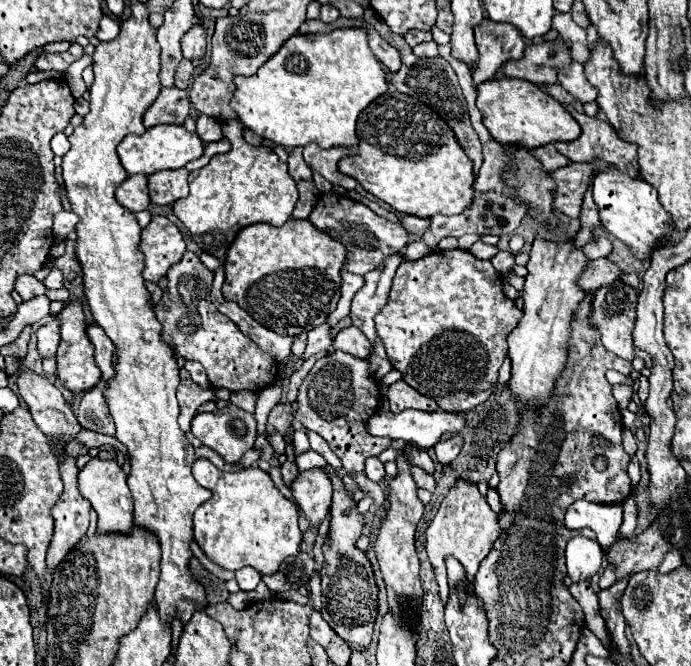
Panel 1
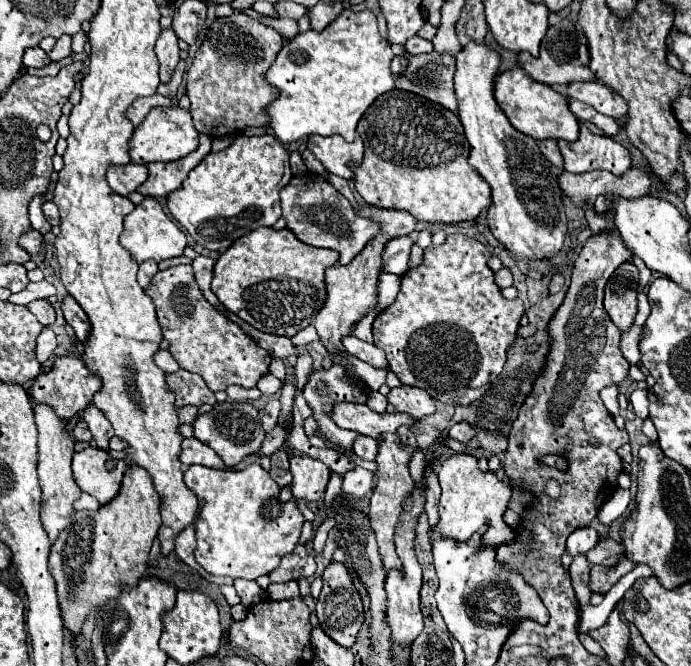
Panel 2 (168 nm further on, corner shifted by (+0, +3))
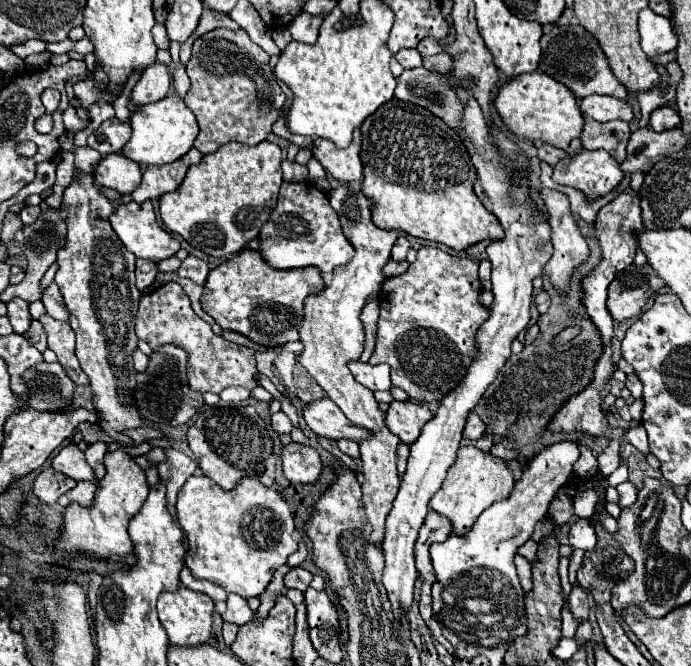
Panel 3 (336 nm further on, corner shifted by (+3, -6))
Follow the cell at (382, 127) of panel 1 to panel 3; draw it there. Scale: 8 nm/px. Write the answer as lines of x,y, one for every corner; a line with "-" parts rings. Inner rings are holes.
390,100
382,104
362,124
360,154
364,164
362,192
376,202
372,210
372,220
378,228
402,230
408,236
440,242
456,252
462,252
482,240
500,240
504,236
498,218
490,210
486,210
486,206
474,192
476,170
470,160
468,148
464,146
458,132
446,126
434,114
430,114
430,110
422,106
412,106
402,100

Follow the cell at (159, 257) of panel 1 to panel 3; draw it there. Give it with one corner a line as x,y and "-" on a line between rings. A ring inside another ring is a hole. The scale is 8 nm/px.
128,202
128,204
118,204
114,214
110,214
110,224
116,232
116,236
122,240
122,244
126,246
126,250
130,250
132,254
136,254
136,258
146,258
152,262
160,262
168,256
172,256
178,248
180,242
170,236
170,232
166,232
154,214
154,206
152,202
144,202
144,204
136,204
136,202

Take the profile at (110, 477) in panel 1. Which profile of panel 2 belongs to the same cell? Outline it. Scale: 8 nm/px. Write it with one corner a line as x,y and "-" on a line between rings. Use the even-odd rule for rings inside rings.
87,447
73,455
73,477
75,483
101,505
107,505
119,495
121,481
125,475
125,463
113,459
107,451

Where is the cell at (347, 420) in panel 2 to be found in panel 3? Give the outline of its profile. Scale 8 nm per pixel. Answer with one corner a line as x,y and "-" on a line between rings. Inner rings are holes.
320,398
306,404
302,416
308,428
318,436
326,436
332,440
354,438
356,442
370,436
366,434
366,430
358,430
358,426
354,426
330,398

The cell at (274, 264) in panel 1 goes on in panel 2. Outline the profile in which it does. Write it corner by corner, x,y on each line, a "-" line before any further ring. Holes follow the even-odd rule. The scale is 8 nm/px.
261,227
237,239
215,263
213,293
227,307
255,329
273,335
293,337
305,329
325,305
325,269
339,261
339,253
305,245
287,227
275,231

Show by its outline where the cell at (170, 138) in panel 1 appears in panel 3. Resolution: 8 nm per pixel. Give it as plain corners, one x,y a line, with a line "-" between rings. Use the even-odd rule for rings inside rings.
170,94
158,102
140,106
134,114
132,114
132,138
128,140
128,144
122,148
122,154
138,164
170,164
176,158
182,158
182,154
186,154
192,148
194,138
198,136
198,122
196,116
192,114
190,108
186,108
184,100
178,94

